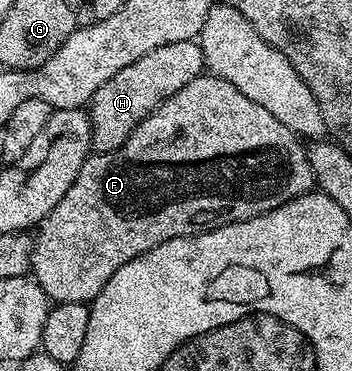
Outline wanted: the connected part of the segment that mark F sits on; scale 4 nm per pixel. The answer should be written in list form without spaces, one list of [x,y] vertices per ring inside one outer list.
[[[202,74],[198,78],[194,78],[194,82],[186,82],[186,86],[182,86],[182,90],[178,90],[178,94],[166,98],[166,102],[158,105],[132,131],[130,138],[126,138],[126,142],[121,148],[113,152],[97,152],[89,155],[86,162],[82,162],[82,170],[78,170],[78,178],[74,178],[74,186],[70,186],[70,190],[66,190],[66,198],[62,198],[62,202],[58,202],[58,206],[54,206],[54,210],[50,210],[50,214],[46,214],[46,218],[35,229],[30,272],[35,281],[40,284],[49,301],[56,304],[69,304],[70,302],[88,304],[100,293],[102,286],[106,286],[106,282],[110,282],[110,278],[119,268],[126,266],[126,262],[154,250],[154,246],[162,246],[162,242],[170,242],[170,238],[202,234],[214,230],[218,226],[242,222],[255,216],[265,216],[270,210],[274,210],[294,198],[304,196],[313,191],[313,188],[314,181],[312,167],[308,161],[308,149],[302,143],[301,137],[294,135],[286,126],[282,126],[282,122],[278,122],[278,118],[274,118],[274,114],[270,114],[270,110],[258,106],[258,102],[250,102],[250,98],[246,98],[246,94],[242,94],[242,90],[238,90],[238,86],[230,86],[230,82],[217,76]]]

